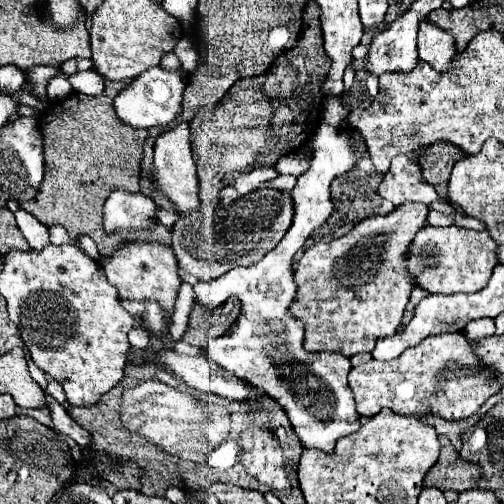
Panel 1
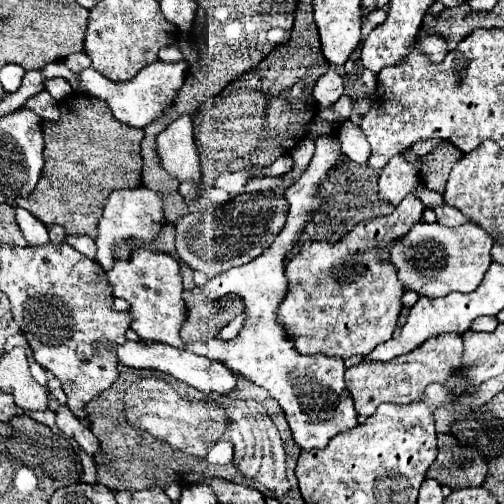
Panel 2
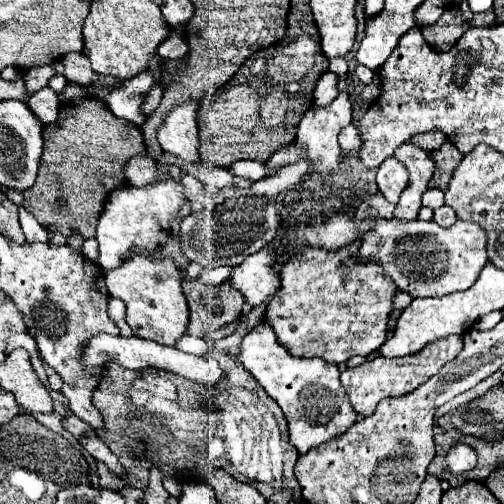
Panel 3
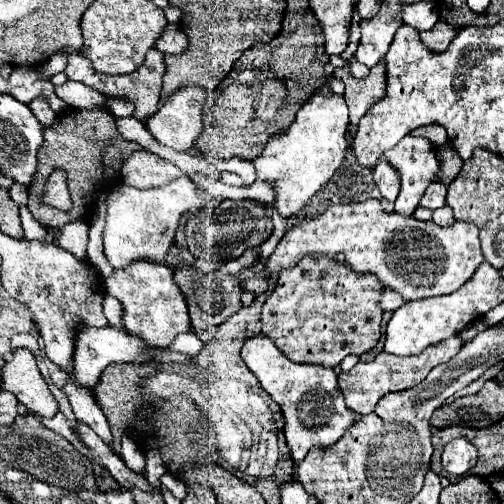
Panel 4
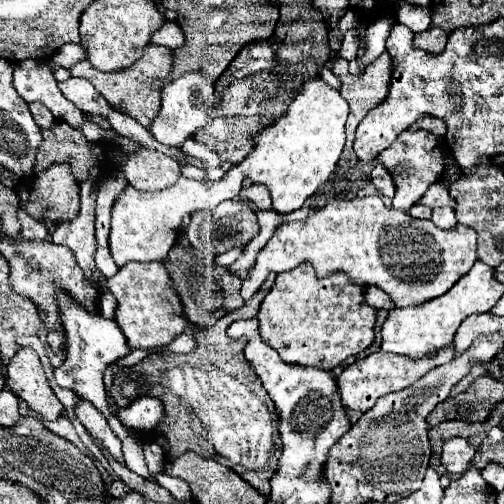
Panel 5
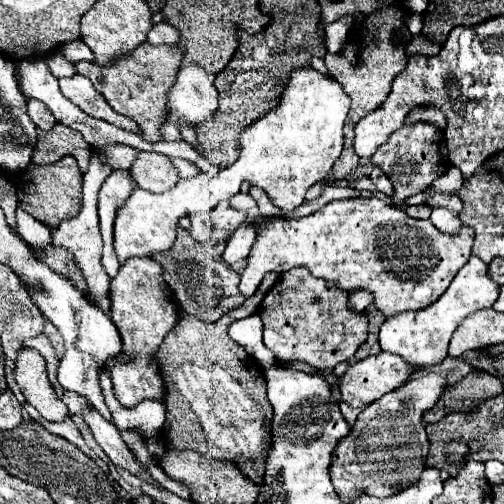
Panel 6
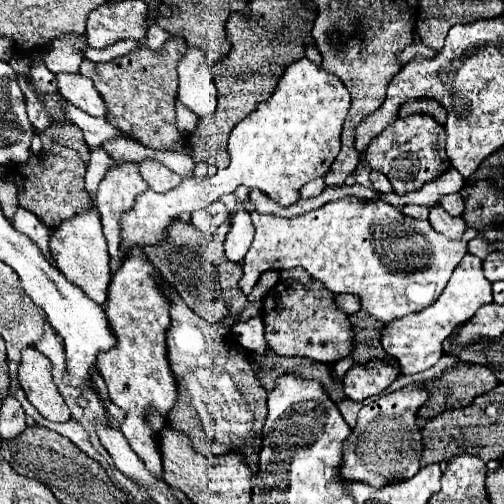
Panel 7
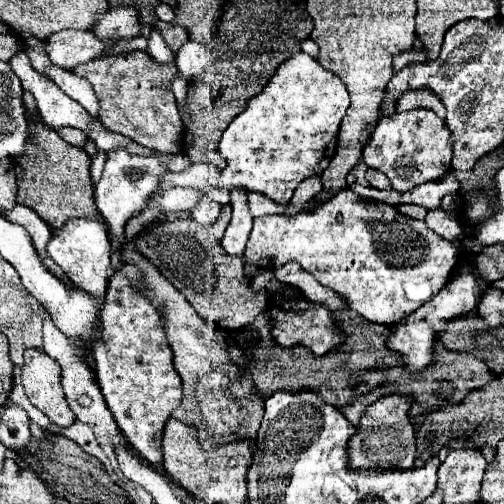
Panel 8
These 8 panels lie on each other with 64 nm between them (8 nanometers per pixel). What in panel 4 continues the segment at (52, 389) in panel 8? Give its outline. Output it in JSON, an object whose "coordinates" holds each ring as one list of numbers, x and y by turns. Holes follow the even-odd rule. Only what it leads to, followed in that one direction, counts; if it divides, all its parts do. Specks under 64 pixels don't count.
{"coordinates":[[18,348,6,358,2,368,2,388,12,392,18,402,36,416,52,418,58,412,58,402,38,370,36,356,28,348]]}

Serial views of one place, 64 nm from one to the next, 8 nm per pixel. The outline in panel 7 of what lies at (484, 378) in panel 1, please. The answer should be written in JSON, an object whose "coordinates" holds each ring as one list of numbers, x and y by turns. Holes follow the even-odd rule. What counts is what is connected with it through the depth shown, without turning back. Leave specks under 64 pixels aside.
{"coordinates":[[374,360,368,366,352,366,344,376,344,392,352,400,364,400,388,388,398,374,398,366,380,360]]}

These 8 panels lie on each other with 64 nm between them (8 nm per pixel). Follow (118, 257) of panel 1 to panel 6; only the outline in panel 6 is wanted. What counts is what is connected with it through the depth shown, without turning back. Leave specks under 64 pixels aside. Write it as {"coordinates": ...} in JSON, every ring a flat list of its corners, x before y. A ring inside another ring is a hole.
{"coordinates":[[149,257,128,258,118,274,110,280,110,312,108,316,116,324,122,338,122,352,106,362,106,372,112,378,112,388,116,400,124,408,134,408,144,400,164,400,166,384,162,370,156,362,156,352,164,336,176,326,178,302,172,290,162,278,162,266],[128,356,130,360,122,360]]}

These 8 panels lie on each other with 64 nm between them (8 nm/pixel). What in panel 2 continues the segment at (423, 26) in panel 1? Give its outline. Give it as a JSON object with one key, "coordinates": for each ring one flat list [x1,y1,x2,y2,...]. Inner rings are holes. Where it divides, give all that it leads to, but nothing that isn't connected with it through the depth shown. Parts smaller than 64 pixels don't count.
{"coordinates":[[420,30,420,44,422,44,424,52,430,56,432,62,440,62,448,54,448,48,446,48,442,36]]}

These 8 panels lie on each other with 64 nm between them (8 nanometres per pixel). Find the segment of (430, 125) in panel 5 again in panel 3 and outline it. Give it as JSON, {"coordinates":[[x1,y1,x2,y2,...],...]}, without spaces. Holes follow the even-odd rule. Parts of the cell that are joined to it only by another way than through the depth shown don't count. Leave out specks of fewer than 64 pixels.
{"coordinates":[[432,130,432,132,424,132,424,134,416,134,416,136,412,138,412,142,420,144,424,150,432,152,432,150,440,148,440,146,446,142,446,136,444,136,444,132]]}

